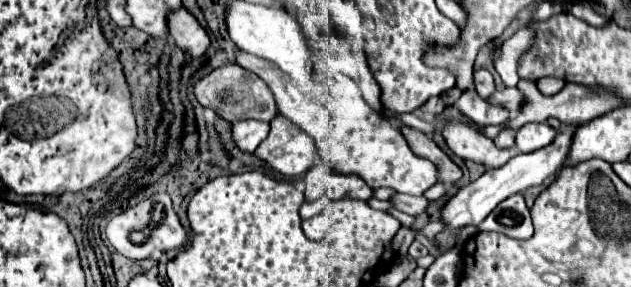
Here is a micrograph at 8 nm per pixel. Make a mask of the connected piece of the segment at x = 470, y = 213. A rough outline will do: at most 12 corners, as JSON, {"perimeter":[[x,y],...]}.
{"perimeter":[[574,129],[488,169],[440,207],[446,229],[478,225],[566,161]]}

